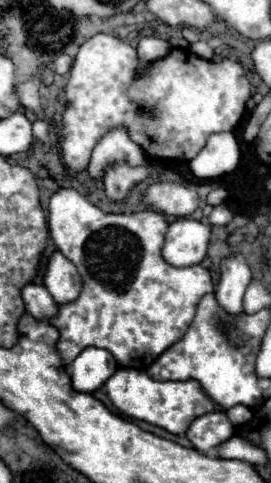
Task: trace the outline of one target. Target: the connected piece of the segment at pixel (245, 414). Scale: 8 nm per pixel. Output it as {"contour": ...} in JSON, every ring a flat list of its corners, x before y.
{"contour":[[237,404,237,406,229,408,229,410,225,410,225,414,227,414,229,422,231,422,235,428,237,428,237,426,243,426,243,424,247,424,247,422,251,422,251,418,253,418,253,412,251,412,247,406,241,406,241,404]]}

